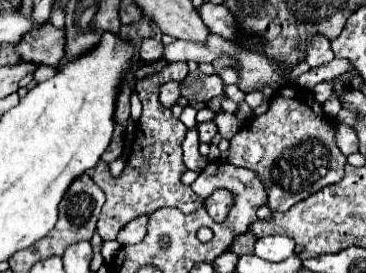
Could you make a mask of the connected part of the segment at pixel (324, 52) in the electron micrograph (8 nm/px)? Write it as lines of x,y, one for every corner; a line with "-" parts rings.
321,35
313,37
313,45
307,47
305,53
307,53
307,59
305,59
305,61
307,61
311,67
321,67
321,65
325,65
325,63
329,63
329,61
335,59
329,41
327,41
325,37
321,37

